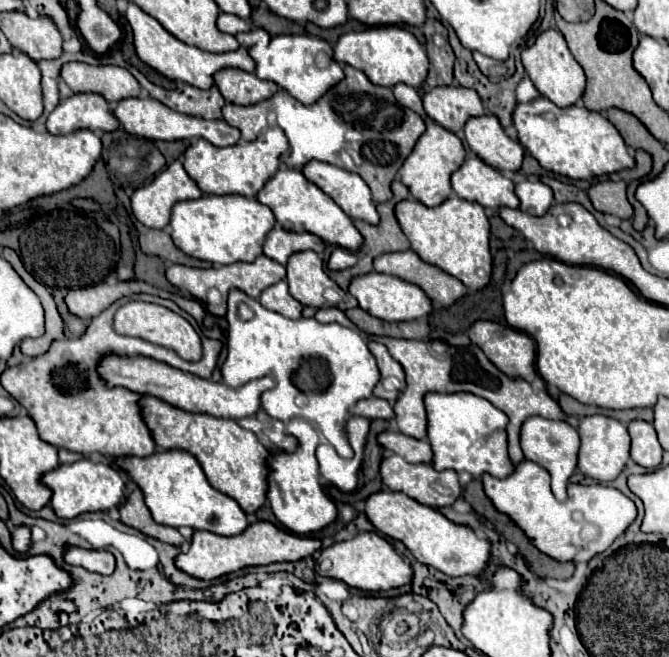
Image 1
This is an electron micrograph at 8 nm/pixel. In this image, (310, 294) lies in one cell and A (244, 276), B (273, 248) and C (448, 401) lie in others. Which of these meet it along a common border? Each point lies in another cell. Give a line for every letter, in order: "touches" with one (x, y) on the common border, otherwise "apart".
A: touches (286, 271)
B: touches (303, 251)
C: apart

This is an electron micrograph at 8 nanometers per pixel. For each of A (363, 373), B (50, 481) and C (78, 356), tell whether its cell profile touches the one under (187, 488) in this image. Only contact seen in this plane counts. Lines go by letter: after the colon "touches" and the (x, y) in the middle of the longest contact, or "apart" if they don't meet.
A: apart
B: touches (119, 471)
C: touches (134, 456)

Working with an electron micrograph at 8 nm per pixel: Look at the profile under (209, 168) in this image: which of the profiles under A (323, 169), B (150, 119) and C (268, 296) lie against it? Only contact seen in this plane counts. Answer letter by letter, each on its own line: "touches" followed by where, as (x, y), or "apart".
A: apart
B: touches (212, 143)
C: apart

